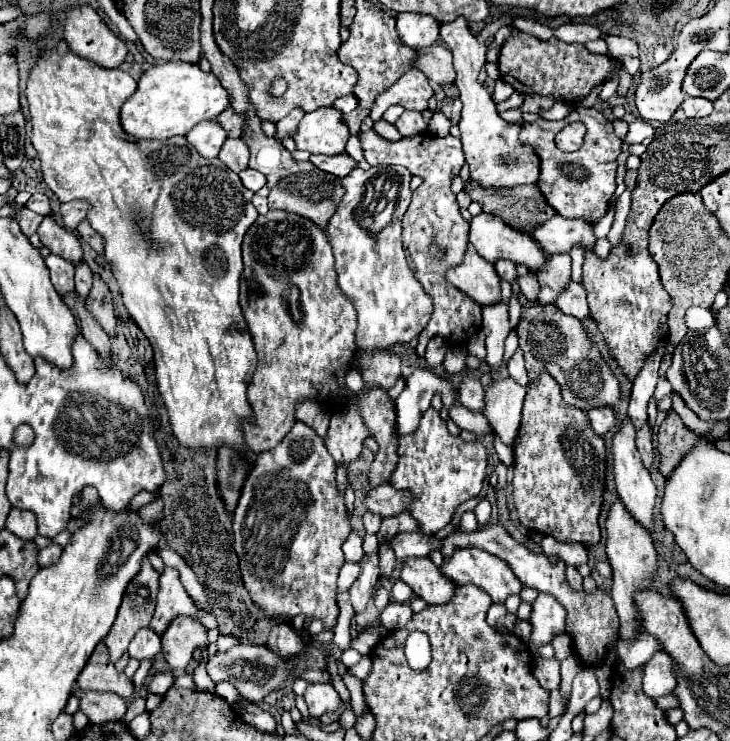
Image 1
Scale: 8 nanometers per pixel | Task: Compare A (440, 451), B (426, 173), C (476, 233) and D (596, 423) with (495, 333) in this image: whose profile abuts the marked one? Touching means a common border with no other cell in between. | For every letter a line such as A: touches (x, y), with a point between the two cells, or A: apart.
A: apart
B: touches (481, 317)
C: apart
D: apart

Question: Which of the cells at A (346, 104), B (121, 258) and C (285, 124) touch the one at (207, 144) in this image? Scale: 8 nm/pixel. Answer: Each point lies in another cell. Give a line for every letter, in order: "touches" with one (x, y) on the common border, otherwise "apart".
A: apart
B: touches (197, 150)
C: apart

